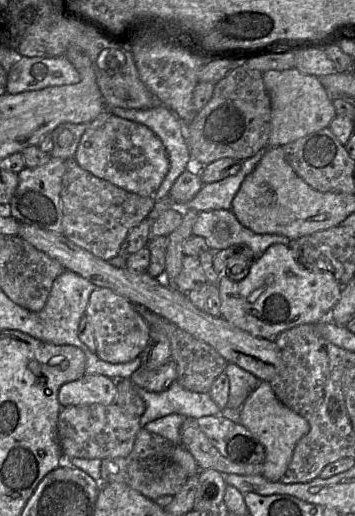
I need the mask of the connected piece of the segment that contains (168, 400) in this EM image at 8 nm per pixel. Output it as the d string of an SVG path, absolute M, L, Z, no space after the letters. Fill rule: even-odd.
M178 381L163 392L150 392L139 386L136 386L136 391L146 404L145 412L140 417L142 427L169 414L198 419L220 415L222 411L209 393L189 391Z

